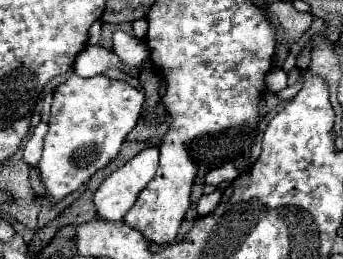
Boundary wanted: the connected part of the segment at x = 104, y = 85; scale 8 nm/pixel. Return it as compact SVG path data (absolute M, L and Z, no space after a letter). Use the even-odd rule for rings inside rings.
M71 76L63 84L55 88L53 104L51 104L51 118L49 118L49 132L45 136L43 156L39 160L39 174L41 180L47 186L47 198L61 200L63 196L75 192L81 184L85 184L97 170L105 168L119 152L121 144L125 142L125 136L133 130L133 126L139 120L141 108L143 108L145 94L141 90L135 90L123 80L111 80L107 76L93 76L93 78L81 78Z

